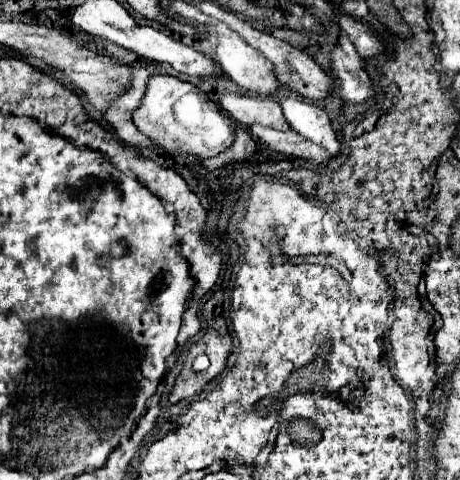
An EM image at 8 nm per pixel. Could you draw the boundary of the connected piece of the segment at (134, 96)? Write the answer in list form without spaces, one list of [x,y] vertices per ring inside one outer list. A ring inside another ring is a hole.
[[[129,67],[129,69],[131,69],[129,89],[117,95],[109,103],[109,109],[101,111],[101,117],[111,125],[111,129],[117,133],[121,141],[135,145],[135,147],[149,147],[151,141],[143,133],[139,133],[137,127],[131,123],[131,113],[141,103],[141,97],[147,89],[149,71],[143,67]]]

